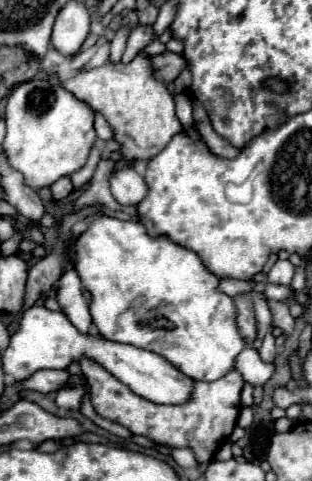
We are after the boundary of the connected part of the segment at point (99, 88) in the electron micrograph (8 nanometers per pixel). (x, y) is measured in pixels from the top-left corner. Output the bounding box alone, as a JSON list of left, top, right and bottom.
[63,52,183,164]

